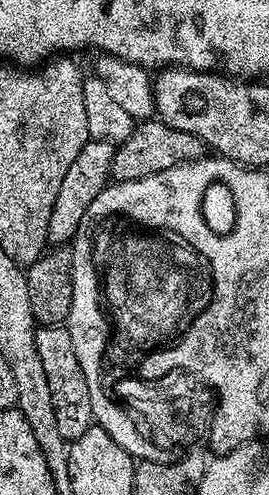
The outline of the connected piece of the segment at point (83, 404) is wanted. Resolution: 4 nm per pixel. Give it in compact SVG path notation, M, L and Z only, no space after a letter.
M44 324L35 331L36 354L40 354L40 366L48 378L48 391L52 394L52 410L56 410L56 426L65 440L80 438L84 430L94 424L92 412L92 384L88 373L80 370L76 362L76 350L72 350L70 331L60 324Z

